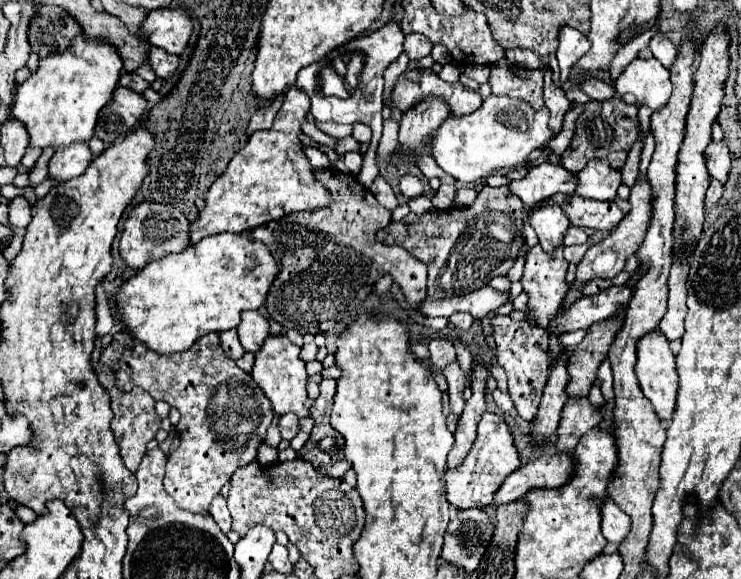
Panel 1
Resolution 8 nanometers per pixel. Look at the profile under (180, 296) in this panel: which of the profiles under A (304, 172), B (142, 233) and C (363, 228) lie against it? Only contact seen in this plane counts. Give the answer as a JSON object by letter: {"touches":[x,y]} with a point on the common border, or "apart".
{"A":{"touches":[221,233]},"B":{"touches":[165,255]},"C":{"touches":[275,262]}}

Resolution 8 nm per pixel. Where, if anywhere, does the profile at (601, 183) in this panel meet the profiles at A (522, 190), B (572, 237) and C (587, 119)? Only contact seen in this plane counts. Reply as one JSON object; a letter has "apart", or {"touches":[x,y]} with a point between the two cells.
{"A":{"touches":[575,183]},"B":"apart","C":{"touches":[598,159]}}

